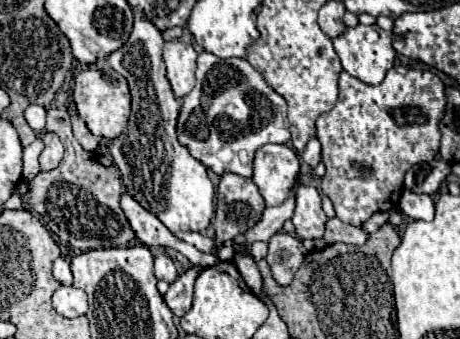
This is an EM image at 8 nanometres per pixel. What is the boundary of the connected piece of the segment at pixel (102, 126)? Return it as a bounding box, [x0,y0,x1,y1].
[73,67,131,139]

